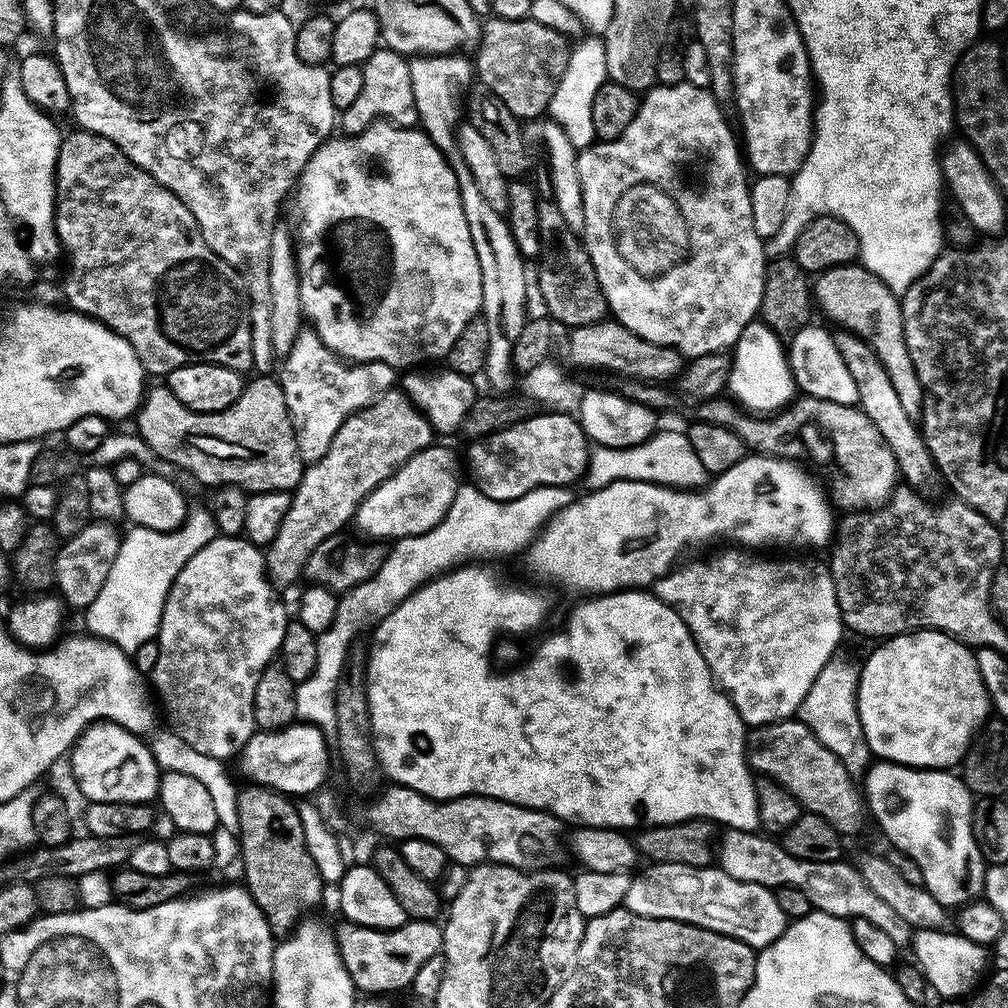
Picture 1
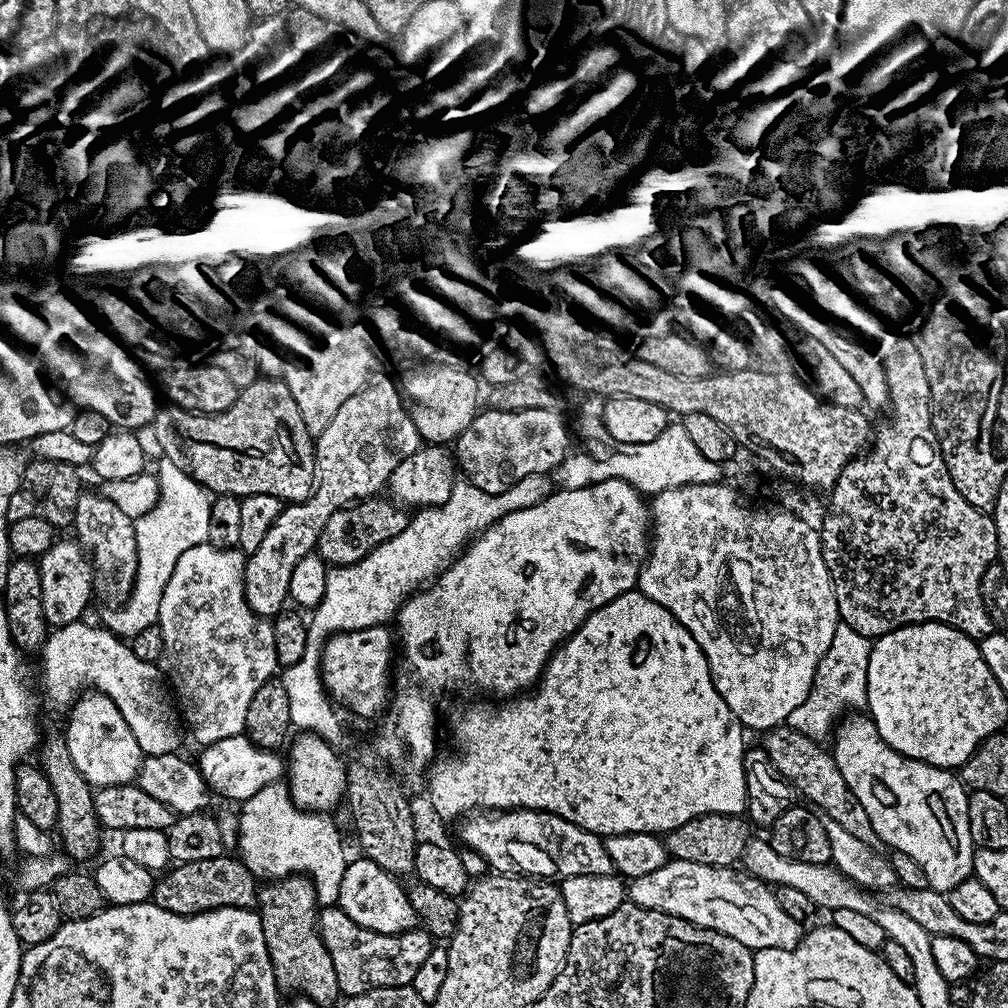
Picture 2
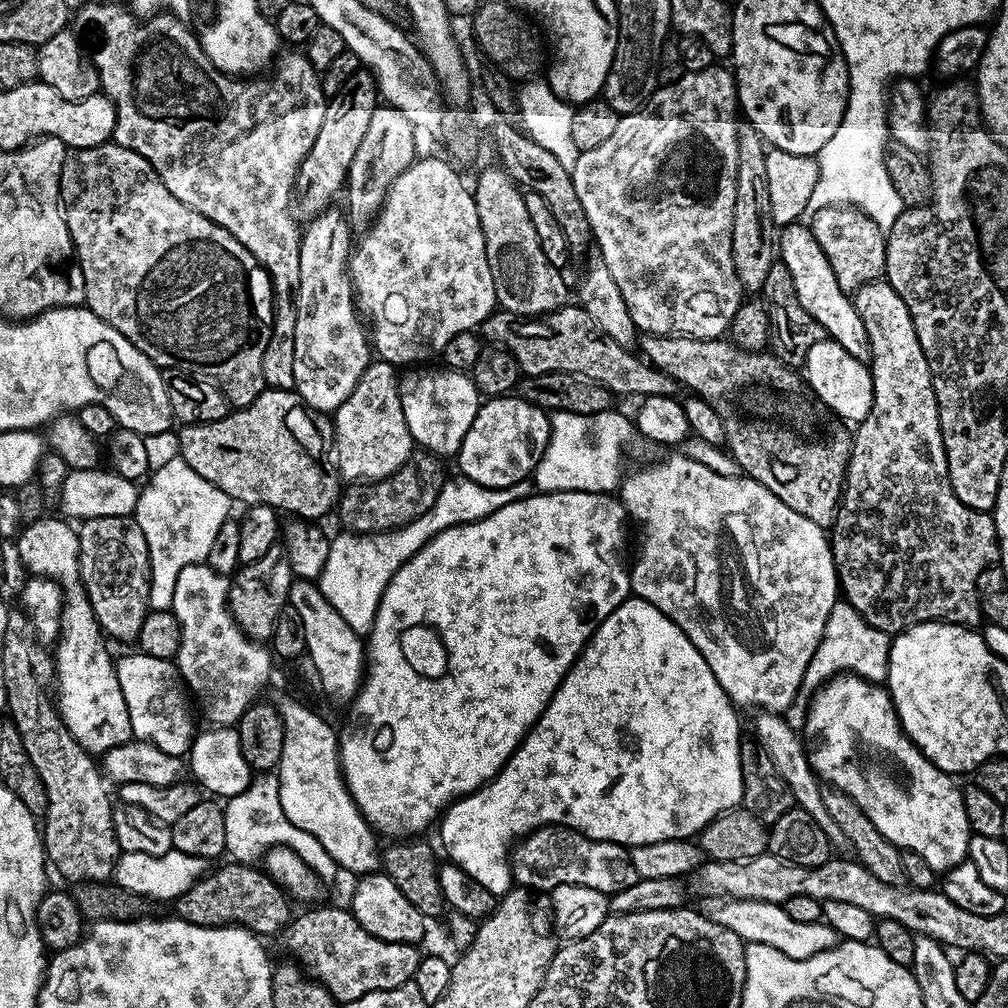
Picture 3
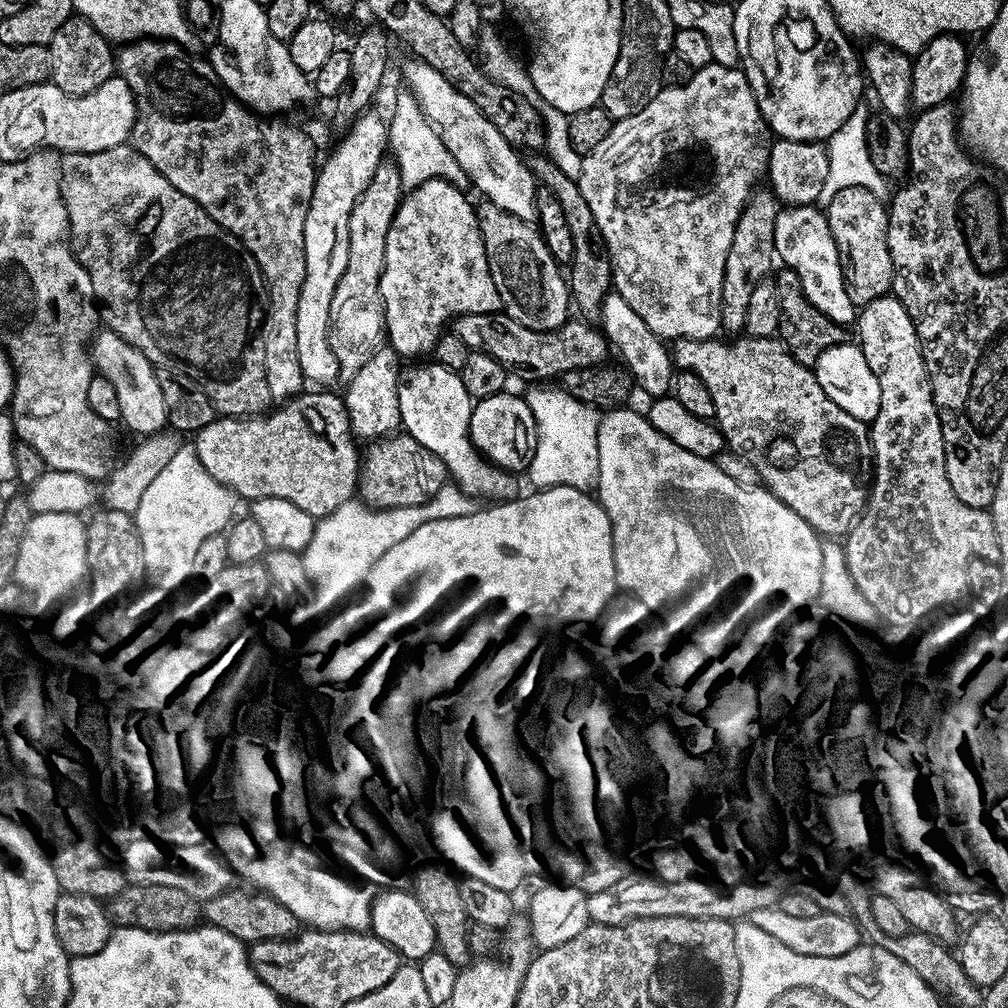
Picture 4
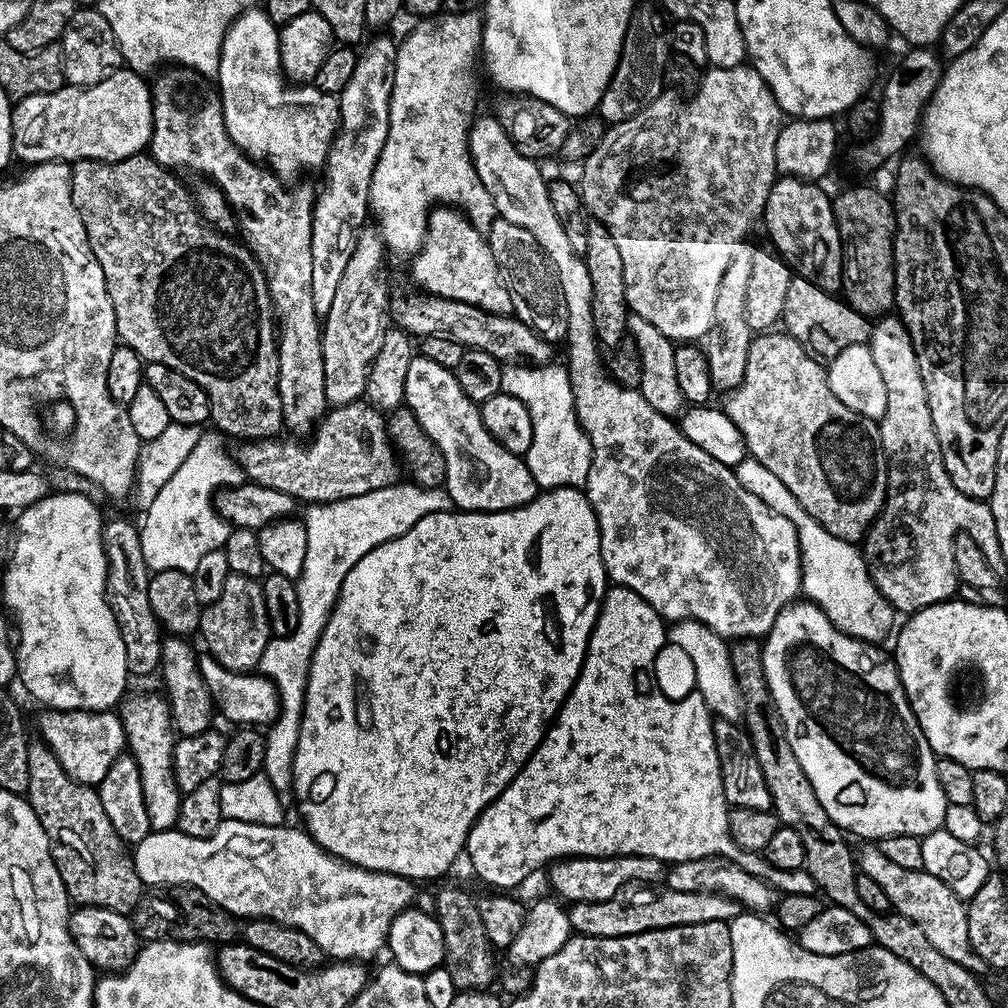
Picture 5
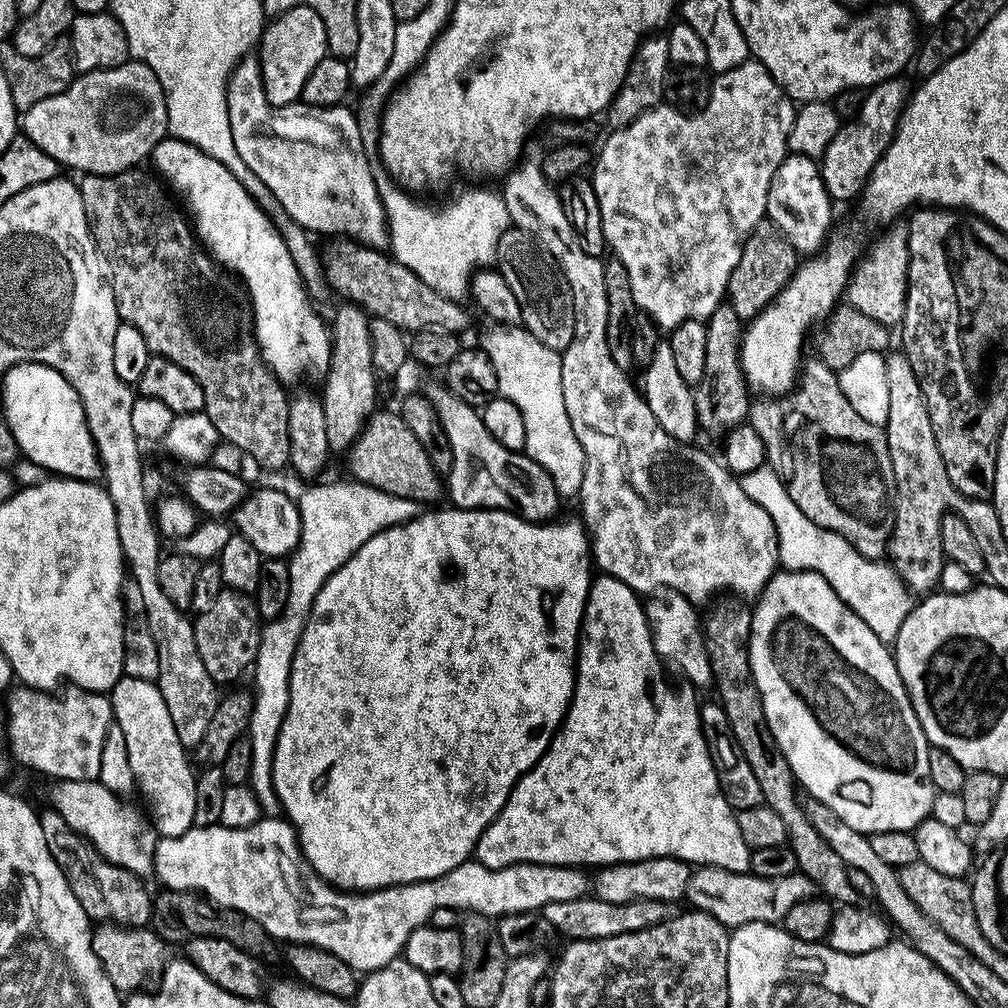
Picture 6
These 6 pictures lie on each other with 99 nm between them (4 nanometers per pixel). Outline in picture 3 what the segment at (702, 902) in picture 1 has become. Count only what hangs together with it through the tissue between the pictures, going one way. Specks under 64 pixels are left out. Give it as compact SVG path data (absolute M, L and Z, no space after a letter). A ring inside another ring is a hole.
M720 898L715 901L716 904L710 911L710 918L726 930L734 930L741 940L748 944L761 944L762 946L774 946L774 950L782 950L795 960L810 958L814 954L822 954L839 944L841 936L835 932L829 924L820 920L812 922L794 922L786 914L784 907L770 902L758 902L757 900L733 900L731 898Z

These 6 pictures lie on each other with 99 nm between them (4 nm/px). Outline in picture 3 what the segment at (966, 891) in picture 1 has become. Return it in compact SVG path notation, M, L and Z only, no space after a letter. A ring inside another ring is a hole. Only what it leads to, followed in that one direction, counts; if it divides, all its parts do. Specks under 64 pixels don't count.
M839 674L816 689L807 707L802 739L806 745L808 762L817 777L832 772L831 787L845 792L878 826L878 830L897 848L922 854L926 863L938 874L965 863L968 854L968 819L964 809L964 793L949 773L944 772L916 749L912 739L900 727L900 719L892 706L892 698L879 683L860 676Z

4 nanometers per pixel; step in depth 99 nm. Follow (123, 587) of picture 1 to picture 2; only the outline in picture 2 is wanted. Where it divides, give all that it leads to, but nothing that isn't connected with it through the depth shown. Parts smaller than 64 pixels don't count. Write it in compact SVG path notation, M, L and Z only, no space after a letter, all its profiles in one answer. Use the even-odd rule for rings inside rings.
M161 459L158 467L160 472L155 473L156 481L160 483L158 502L134 521L138 542L138 574L132 592L125 604L109 607L102 620L103 627L121 638L137 636L159 621L162 590L166 590L166 582L170 582L170 574L174 574L178 558L182 558L182 554L195 544L205 543L210 530L213 493L182 470L178 470L174 462Z

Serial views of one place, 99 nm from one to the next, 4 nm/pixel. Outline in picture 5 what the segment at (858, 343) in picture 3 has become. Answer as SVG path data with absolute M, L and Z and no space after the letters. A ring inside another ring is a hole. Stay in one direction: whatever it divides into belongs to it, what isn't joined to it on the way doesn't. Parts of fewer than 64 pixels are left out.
M780 176L768 195L762 225L772 239L771 247L784 257L793 273L806 277L822 290L836 294L841 291L844 279L844 251L832 200L820 187L816 182Z

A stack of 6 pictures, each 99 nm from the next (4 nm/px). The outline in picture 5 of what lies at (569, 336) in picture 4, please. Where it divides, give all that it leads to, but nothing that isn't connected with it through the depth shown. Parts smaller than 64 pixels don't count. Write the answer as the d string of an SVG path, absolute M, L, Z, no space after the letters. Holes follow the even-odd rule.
M415 294L416 296L396 296L390 300L390 316L395 327L407 332L413 338L433 336L434 338L451 338L464 349L477 348L486 350L501 365L530 364L533 368L553 363L553 345L541 340L540 335L530 326L517 320L515 315L499 316L493 312L482 310L478 306L470 306L470 302L458 302L441 296Z

